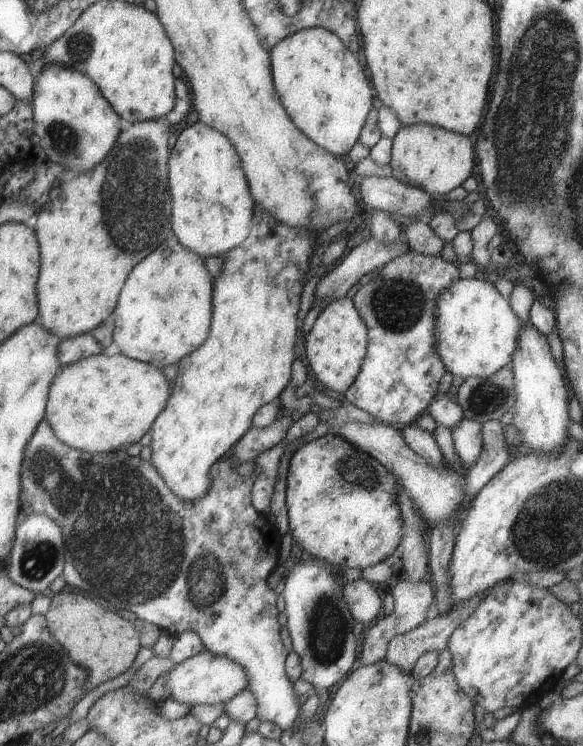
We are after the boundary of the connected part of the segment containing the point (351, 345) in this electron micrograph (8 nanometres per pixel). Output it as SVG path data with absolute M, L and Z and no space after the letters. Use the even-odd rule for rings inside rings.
M349 297L326 305L306 336L306 354L316 378L336 392L346 392L360 374L367 353L367 326L359 315L356 305Z

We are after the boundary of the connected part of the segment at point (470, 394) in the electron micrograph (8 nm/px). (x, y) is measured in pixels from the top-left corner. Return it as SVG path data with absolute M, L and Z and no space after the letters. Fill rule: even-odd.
M511 365L484 378L458 381L458 404L463 416L479 423L499 420L515 406L515 380Z

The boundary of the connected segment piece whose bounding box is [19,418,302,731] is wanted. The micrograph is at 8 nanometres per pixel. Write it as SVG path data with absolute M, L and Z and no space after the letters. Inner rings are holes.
M44 418L36 427L34 434L29 438L28 444L25 448L25 458L23 460L22 468L21 468L21 486L22 490L20 491L20 505L21 505L21 512L28 516L31 514L39 514L39 515L46 515L48 518L51 518L56 524L60 525L60 528L63 532L64 537L64 548L65 548L65 569L63 570L63 574L68 584L73 584L78 588L82 588L84 592L90 592L90 594L95 594L101 598L109 600L111 603L114 603L114 606L118 607L119 609L126 609L131 610L137 616L137 618L141 618L142 620L146 620L146 622L152 622L152 624L156 624L162 631L167 631L167 633L176 638L179 634L182 634L184 631L192 631L195 632L199 637L200 640L204 643L205 650L212 652L212 654L218 656L227 656L229 659L235 660L237 663L240 663L246 670L247 670L247 677L249 686L248 688L254 693L254 696L257 700L257 717L261 721L270 721L275 722L278 726L281 726L283 730L292 730L294 726L299 724L298 718L300 718L300 707L302 700L294 695L294 683L289 680L288 675L286 674L285 669L285 660L289 655L289 652L286 650L284 643L281 639L281 626L280 622L278 621L278 614L281 610L281 598L278 592L270 589L268 587L267 578L270 576L275 569L280 564L280 545L282 536L278 534L278 530L276 530L276 526L274 522L269 520L269 517L266 514L261 513L260 511L256 510L256 508L252 505L252 484L256 484L258 482L254 482L254 478L247 478L243 475L240 475L238 471L236 471L235 463L230 460L230 457L227 456L226 458L222 458L210 467L209 475L211 476L211 485L209 486L208 492L201 496L199 499L195 501L187 501L177 497L172 489L166 484L166 481L160 476L160 473L156 470L156 467L150 461L144 461L138 455L135 457L131 457L127 455L124 451L112 451L109 453L89 453L81 451L80 449L72 448L71 446L65 445L59 438L56 438L52 427L49 425L49 422Z

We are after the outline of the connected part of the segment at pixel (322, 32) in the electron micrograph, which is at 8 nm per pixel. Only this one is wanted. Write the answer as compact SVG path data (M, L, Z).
M312 27L290 33L280 39L270 50L274 86L282 106L292 122L318 146L337 157L346 159L348 151L359 141L370 109L377 103L376 95L357 53L353 53L337 34L322 27Z

